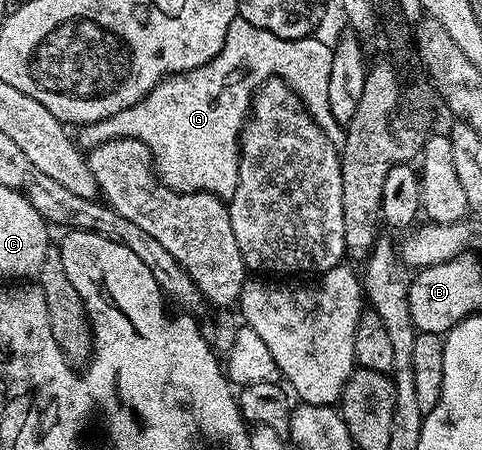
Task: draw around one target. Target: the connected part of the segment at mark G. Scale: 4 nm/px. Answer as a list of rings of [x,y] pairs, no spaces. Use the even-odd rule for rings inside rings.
[[[240,17],[236,18],[226,33],[220,53],[208,60],[203,67],[169,76],[157,83],[140,101],[136,101],[136,105],[104,121],[85,124],[79,130],[82,132],[77,132],[77,142],[89,149],[98,147],[109,139],[138,139],[150,150],[154,173],[165,187],[174,191],[207,191],[228,201],[234,195],[238,180],[238,140],[242,124],[248,118],[248,108],[255,91],[267,79],[277,76],[286,80],[286,84],[294,88],[295,93],[302,98],[307,111],[322,126],[322,130],[331,137],[339,134],[340,125],[328,109],[328,72],[332,70],[334,52],[329,42],[326,44],[318,38],[281,39],[264,29],[256,29],[256,25]]]

